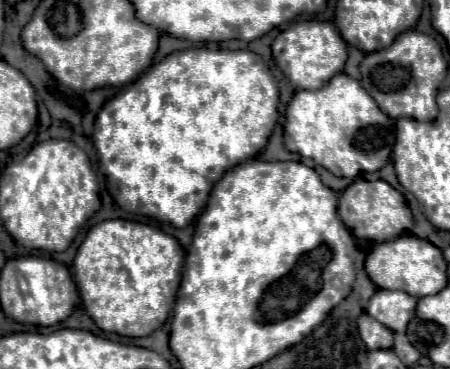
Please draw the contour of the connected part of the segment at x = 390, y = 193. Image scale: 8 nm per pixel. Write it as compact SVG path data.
M358 179L350 187L346 187L340 197L338 213L356 239L370 239L370 241L378 241L378 243L390 241L412 227L412 213L406 205L404 195L382 179L378 179L378 181Z

